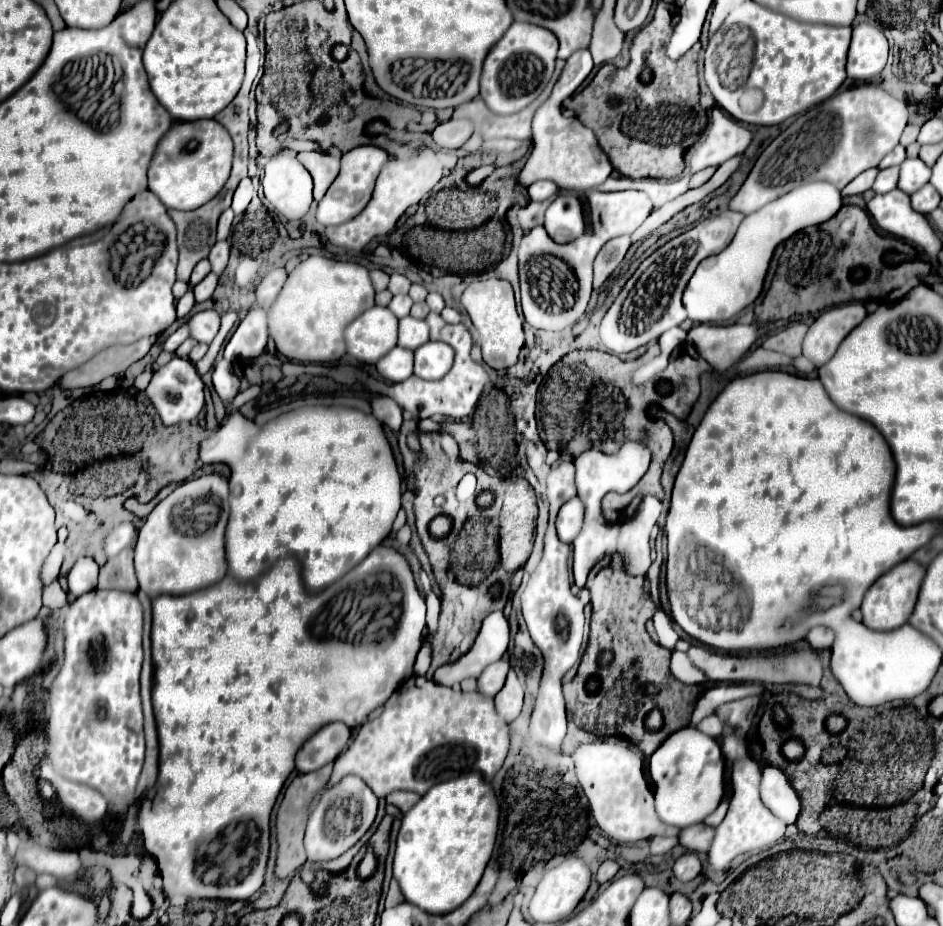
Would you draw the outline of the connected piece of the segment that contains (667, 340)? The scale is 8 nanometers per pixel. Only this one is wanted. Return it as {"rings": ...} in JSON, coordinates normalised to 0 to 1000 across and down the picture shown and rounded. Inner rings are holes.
{"rings":[[[715,353],[710,357],[706,357],[700,366],[698,366],[698,373],[700,373],[700,386],[702,388],[708,388],[713,377],[719,375],[723,368],[727,366],[727,357],[721,355],[721,353]]]}

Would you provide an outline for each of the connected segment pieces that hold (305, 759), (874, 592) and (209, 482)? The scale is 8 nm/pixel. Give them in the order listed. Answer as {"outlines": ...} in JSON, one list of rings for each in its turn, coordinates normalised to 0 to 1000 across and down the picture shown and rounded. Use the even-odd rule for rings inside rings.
{"outlines":[[[[350,781],[333,792],[314,815],[314,830],[318,835],[327,835],[344,828],[344,824],[356,822],[356,817],[369,805],[373,789],[365,781]]],[[[961,604],[961,606],[952,608],[948,614],[944,614],[940,621],[935,621],[916,643],[916,649],[912,656],[914,664],[916,664],[916,675],[920,679],[929,679],[929,681],[946,681],[946,679],[952,679],[959,673],[963,673],[963,668],[969,660],[980,621],[982,621],[982,612],[969,604]]],[[[231,511],[227,513],[214,513],[210,517],[197,519],[191,526],[187,526],[174,541],[170,541],[161,554],[155,558],[151,571],[146,573],[146,584],[144,584],[144,612],[146,612],[146,630],[148,636],[161,647],[168,643],[195,643],[204,640],[216,634],[223,634],[240,621],[240,599],[238,599],[238,571],[242,563],[242,519],[233,515]],[[214,535],[229,535],[229,541],[233,543],[233,558],[231,565],[216,573],[214,578],[195,578],[189,576],[182,569],[182,550],[195,537],[214,537]]]]}

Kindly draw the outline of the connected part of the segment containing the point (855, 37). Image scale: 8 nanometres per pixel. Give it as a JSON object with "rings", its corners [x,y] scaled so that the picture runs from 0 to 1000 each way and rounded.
{"rings":[[[912,25],[903,31],[903,46],[898,59],[897,78],[901,85],[920,87],[937,75],[942,64],[942,44],[937,36],[923,27]]]}

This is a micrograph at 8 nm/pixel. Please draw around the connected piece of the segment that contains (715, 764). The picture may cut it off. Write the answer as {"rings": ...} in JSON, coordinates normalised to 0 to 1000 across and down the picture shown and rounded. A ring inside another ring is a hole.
{"rings":[[[738,785],[713,792],[689,817],[687,833],[694,846],[698,882],[715,893],[732,893],[747,887],[768,861],[768,820],[759,798]]]}

